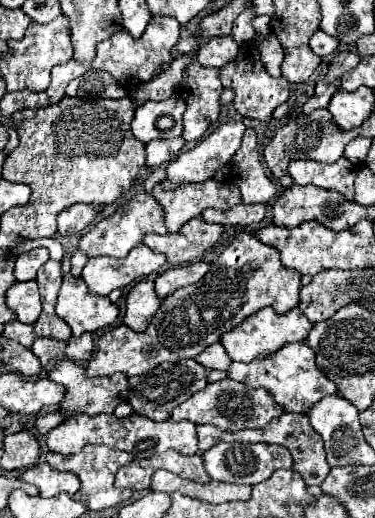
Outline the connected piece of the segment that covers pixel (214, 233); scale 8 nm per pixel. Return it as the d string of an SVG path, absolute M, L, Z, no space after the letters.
M195 218L189 220L177 234L145 236L143 244L147 244L155 252L165 254L169 264L183 266L189 262L197 262L197 258L201 258L203 252L209 250L221 234L221 224L207 224L201 218Z

